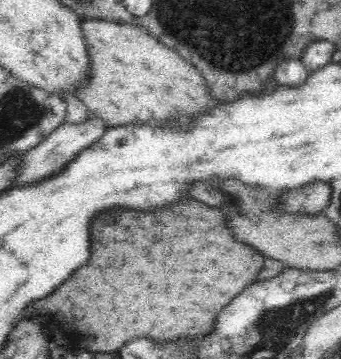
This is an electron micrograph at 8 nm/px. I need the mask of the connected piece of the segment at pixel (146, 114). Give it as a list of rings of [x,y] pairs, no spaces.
[[[91,19],[91,21],[81,20],[81,31],[84,35],[84,40],[87,46],[87,55],[89,58],[89,69],[86,75],[87,85],[83,85],[80,91],[77,91],[77,97],[83,101],[87,106],[88,113],[92,117],[101,118],[107,126],[120,126],[125,124],[135,124],[140,126],[141,124],[151,124],[152,126],[166,126],[167,124],[177,125],[179,121],[190,120],[193,116],[200,114],[201,112],[207,112],[213,105],[217,105],[217,100],[207,90],[205,81],[202,78],[201,73],[195,69],[188,61],[185,61],[180,53],[171,51],[169,47],[163,45],[158,39],[151,36],[145,28],[137,27],[137,25],[129,25],[129,23],[113,23],[113,21],[103,21],[103,19]]]

